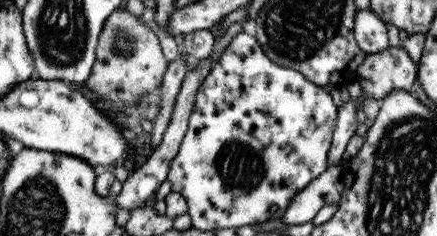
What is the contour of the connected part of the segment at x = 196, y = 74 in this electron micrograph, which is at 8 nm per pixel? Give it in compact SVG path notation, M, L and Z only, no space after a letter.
M209 56L199 61L198 67L195 70L190 71L186 75L186 79L182 81L180 90L175 98L175 103L173 106L173 111L169 120L169 125L164 129L162 138L158 143L158 146L153 149L153 152L148 156L145 162L136 170L131 170L129 172L128 178L121 183L120 192L114 197L116 208L125 208L126 210L134 210L147 202L147 198L155 194L156 190L160 184L166 180L166 175L172 162L174 156L176 156L177 150L179 149L179 144L181 138L187 129L188 117L193 107L193 100L196 96L196 91L200 86L204 77L210 72L211 66L213 65L212 59Z

